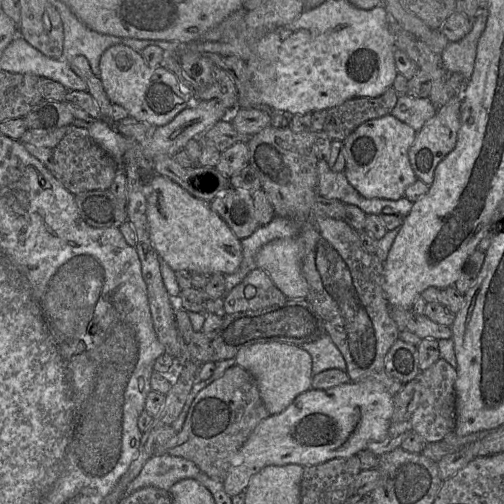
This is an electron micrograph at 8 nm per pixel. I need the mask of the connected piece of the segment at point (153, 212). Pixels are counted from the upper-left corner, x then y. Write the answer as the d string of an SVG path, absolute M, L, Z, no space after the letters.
M155 174L147 195L146 218L149 225L151 244L158 256L175 272L187 270L206 275L232 274L242 261L242 245L228 225L216 214L207 201L190 195L167 177Z

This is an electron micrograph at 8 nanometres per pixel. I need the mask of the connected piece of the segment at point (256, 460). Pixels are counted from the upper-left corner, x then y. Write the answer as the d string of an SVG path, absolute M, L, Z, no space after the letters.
M374 379L351 381L326 389L310 389L298 395L281 413L263 419L233 457L228 473L223 481L229 496L244 493L251 477L266 466L298 464L311 467L336 458L350 458L366 450L370 442L385 439L394 412L394 396Z

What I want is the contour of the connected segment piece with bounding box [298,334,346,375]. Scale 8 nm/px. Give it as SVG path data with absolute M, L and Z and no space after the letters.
M328 334L322 335L314 342L298 346L310 354L313 375L328 369L339 369L346 372L345 359Z

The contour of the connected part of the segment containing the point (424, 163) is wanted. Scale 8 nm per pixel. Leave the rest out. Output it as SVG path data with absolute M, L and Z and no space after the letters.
M453 96L452 99L440 107L423 127L417 131L415 140L408 151L411 167L417 178L431 185L438 164L455 148L460 128L460 108L462 96Z

